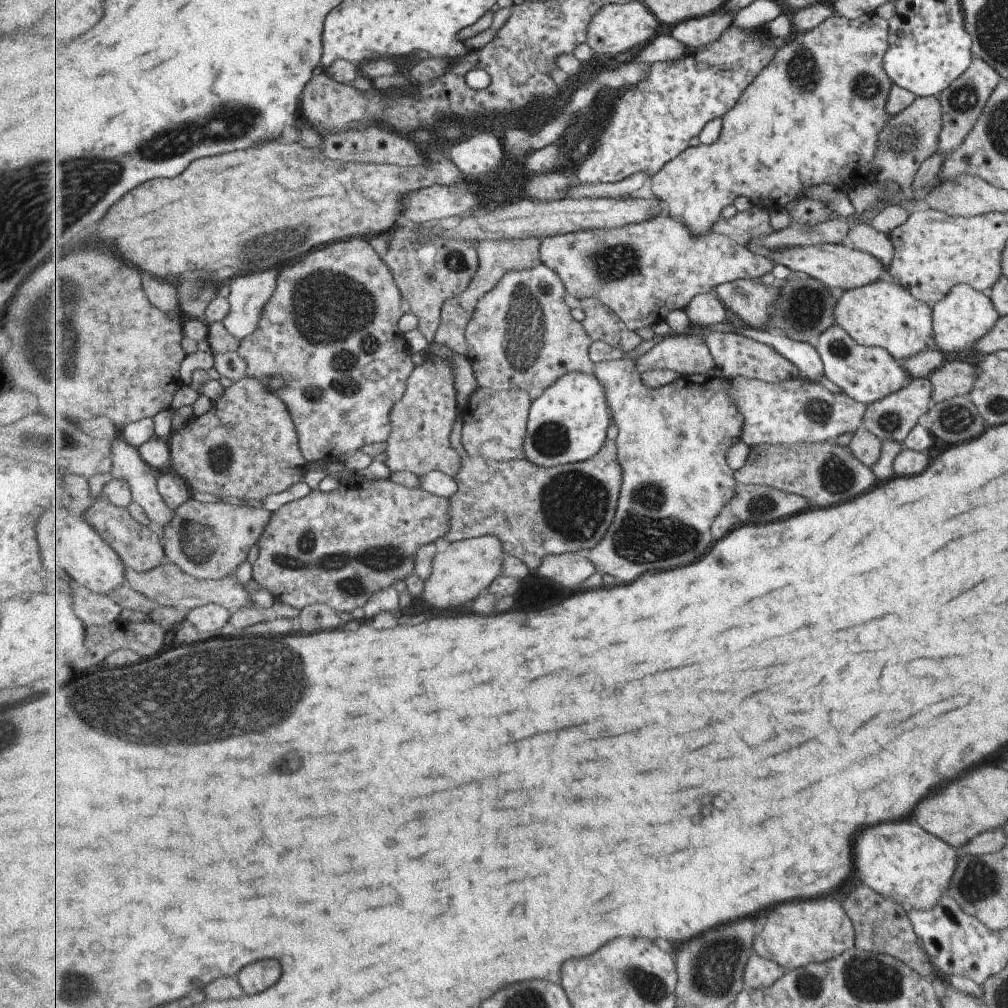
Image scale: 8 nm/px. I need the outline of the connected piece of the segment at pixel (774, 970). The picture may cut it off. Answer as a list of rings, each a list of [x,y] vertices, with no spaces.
[[[755,952],[751,955],[744,974],[744,983],[752,989],[770,988],[787,974],[787,969]]]

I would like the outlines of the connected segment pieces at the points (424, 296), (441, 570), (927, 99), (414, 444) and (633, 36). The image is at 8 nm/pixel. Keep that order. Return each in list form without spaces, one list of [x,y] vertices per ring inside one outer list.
[[[396,231],[388,242],[385,264],[393,269],[408,310],[418,317],[418,329],[427,345],[433,346],[444,305],[468,289],[480,268],[480,254],[471,241],[445,237],[413,237]]]
[[[495,535],[451,542],[446,551],[436,554],[433,572],[428,579],[423,579],[423,590],[418,598],[439,610],[473,602],[501,576],[506,556],[504,541]]]
[[[936,96],[915,97],[905,110],[894,113],[878,134],[876,158],[871,166],[874,180],[901,185],[902,198],[911,204],[915,198],[911,190],[912,178],[921,162],[936,152],[941,125],[942,108]]]
[[[427,355],[408,380],[404,397],[392,410],[392,435],[387,440],[387,464],[393,472],[403,470],[415,476],[443,471],[456,477],[464,458],[451,446],[451,432],[459,410],[456,372],[449,359]]]
[[[633,1],[622,5],[604,6],[592,20],[588,30],[588,46],[599,56],[617,56],[625,52],[635,53],[657,36],[658,18],[643,6],[643,2]]]

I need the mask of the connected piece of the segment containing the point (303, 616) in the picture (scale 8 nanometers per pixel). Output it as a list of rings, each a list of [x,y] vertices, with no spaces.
[[[312,604],[307,608],[302,608],[297,621],[297,630],[301,630],[303,634],[333,630],[333,628],[343,626],[341,624],[341,618],[339,618],[339,612],[333,607],[324,604]]]

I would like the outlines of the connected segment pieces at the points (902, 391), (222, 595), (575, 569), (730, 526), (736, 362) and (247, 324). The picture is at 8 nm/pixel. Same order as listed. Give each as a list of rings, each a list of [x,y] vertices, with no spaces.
[[[912,377],[905,386],[876,400],[875,403],[869,403],[864,412],[863,422],[861,423],[869,432],[872,432],[880,442],[892,440],[901,444],[907,433],[917,424],[917,418],[925,414],[932,405],[932,384],[927,377]]]
[[[168,561],[146,573],[126,567],[126,583],[163,607],[181,607],[190,610],[208,604],[216,604],[236,612],[245,605],[253,604],[249,592],[245,589],[246,586],[239,584],[234,576],[219,580],[201,580],[185,572],[178,564]]]
[[[575,551],[563,555],[547,555],[538,574],[573,590],[579,590],[583,582],[593,576],[598,568],[584,552]]]
[[[739,482],[736,495],[713,523],[713,536],[715,536],[715,540],[721,540],[729,532],[744,524],[769,524],[775,520],[783,520],[783,518],[801,514],[801,512],[809,510],[809,502],[804,496],[797,493],[788,493],[767,485],[749,485]]]
[[[737,331],[719,332],[704,335],[707,346],[715,357],[716,372],[723,372],[731,378],[736,376],[749,377],[750,379],[761,379],[768,383],[780,383],[789,379],[800,378],[800,370],[786,356],[754,338],[745,336]]]
[[[265,269],[236,275],[230,282],[230,313],[224,318],[227,330],[243,340],[257,330],[263,307],[276,291],[280,270]]]

